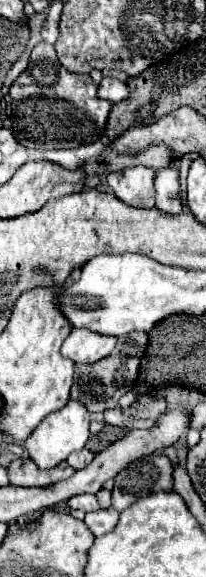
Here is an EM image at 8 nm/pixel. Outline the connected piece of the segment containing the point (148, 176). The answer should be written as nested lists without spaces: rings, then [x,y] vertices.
[[[136,166],[112,172],[106,178],[118,200],[134,208],[154,208],[154,170]]]

